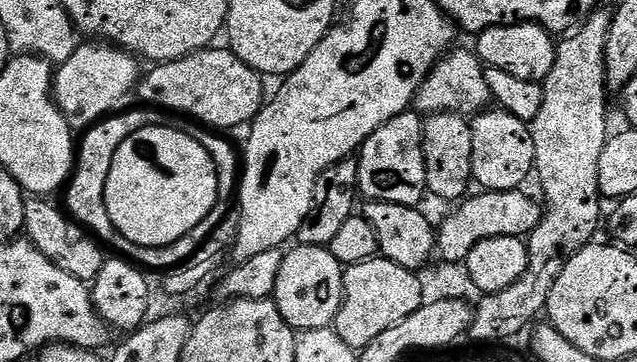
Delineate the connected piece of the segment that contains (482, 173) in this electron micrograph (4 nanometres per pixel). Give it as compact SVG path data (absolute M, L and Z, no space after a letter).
M488 108L470 119L473 136L472 179L480 182L483 190L517 190L535 168L533 136L530 125L517 116L498 108Z

